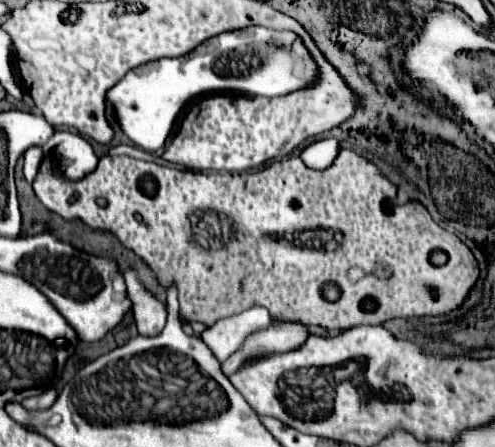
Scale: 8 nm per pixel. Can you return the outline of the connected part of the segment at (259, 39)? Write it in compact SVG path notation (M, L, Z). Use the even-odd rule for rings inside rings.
M257 25L215 35L183 57L167 57L139 65L107 93L107 99L115 109L123 133L135 145L153 153L165 145L185 103L197 95L233 91L283 97L311 87L317 79L319 67L297 33Z

